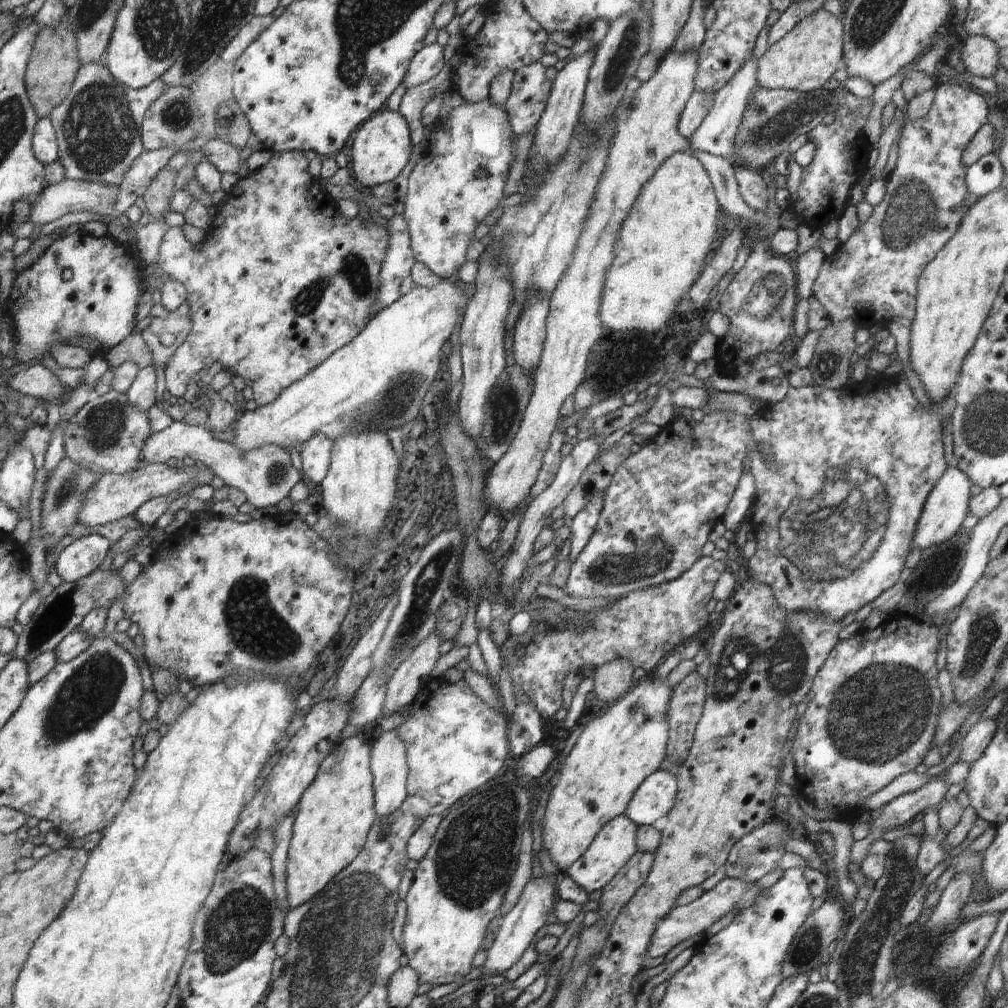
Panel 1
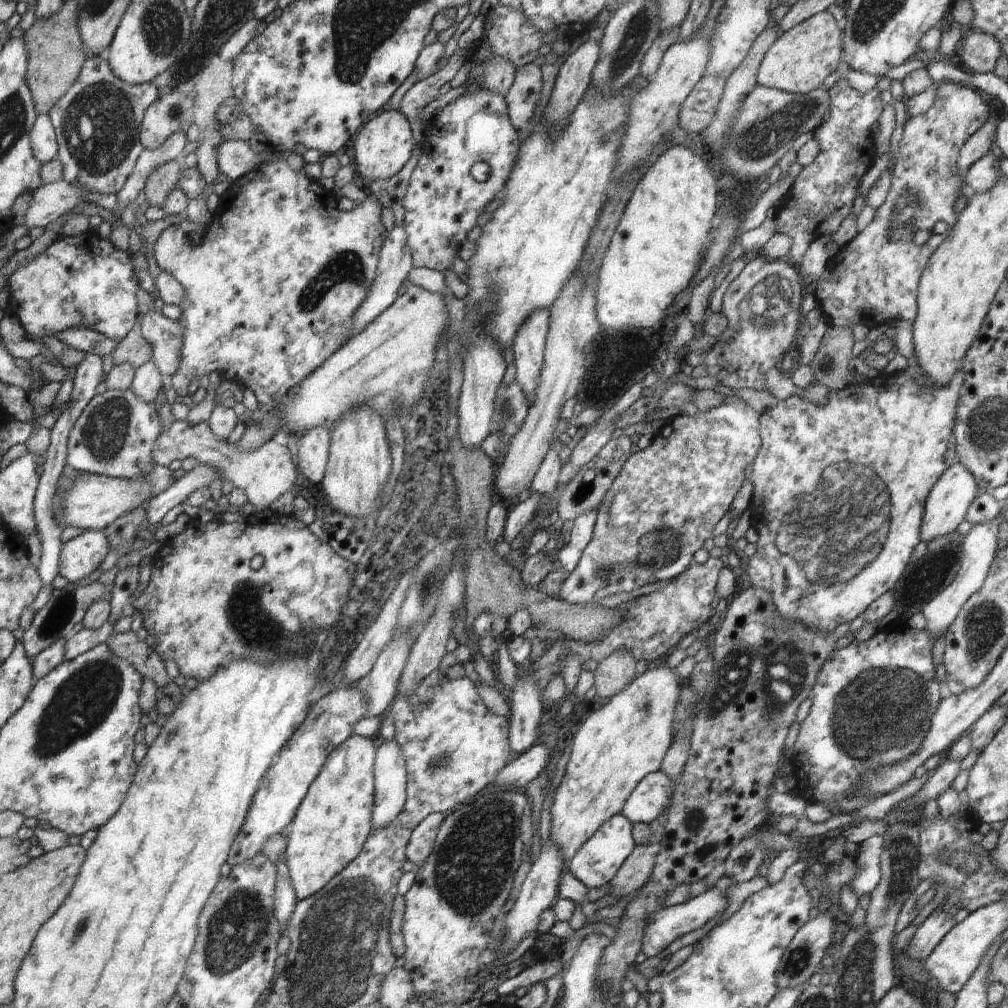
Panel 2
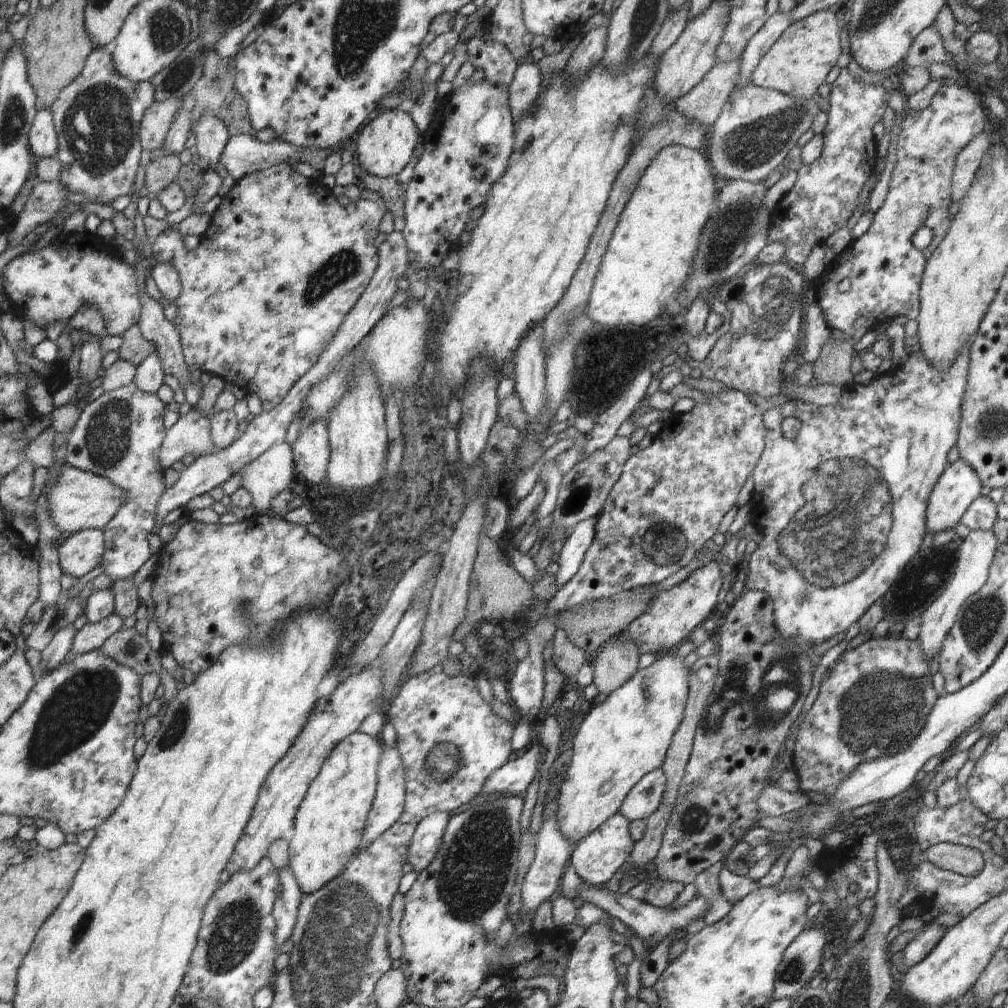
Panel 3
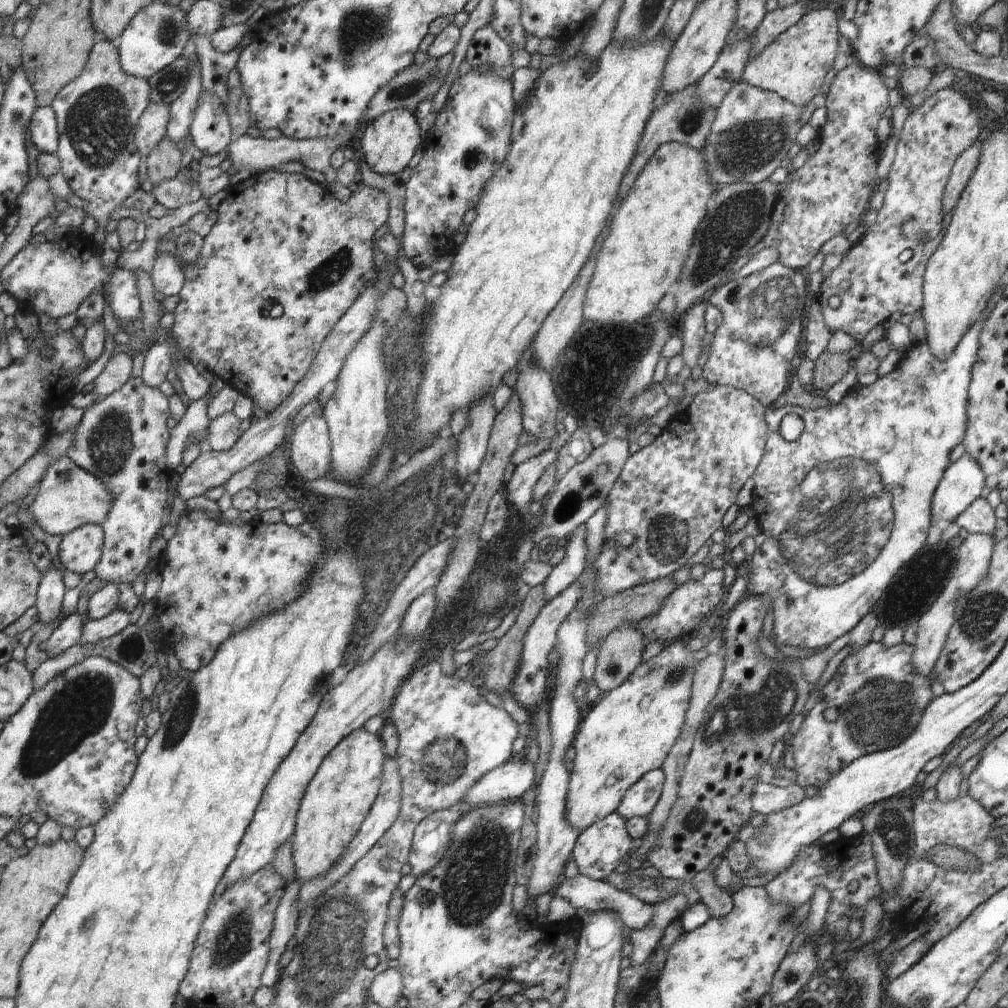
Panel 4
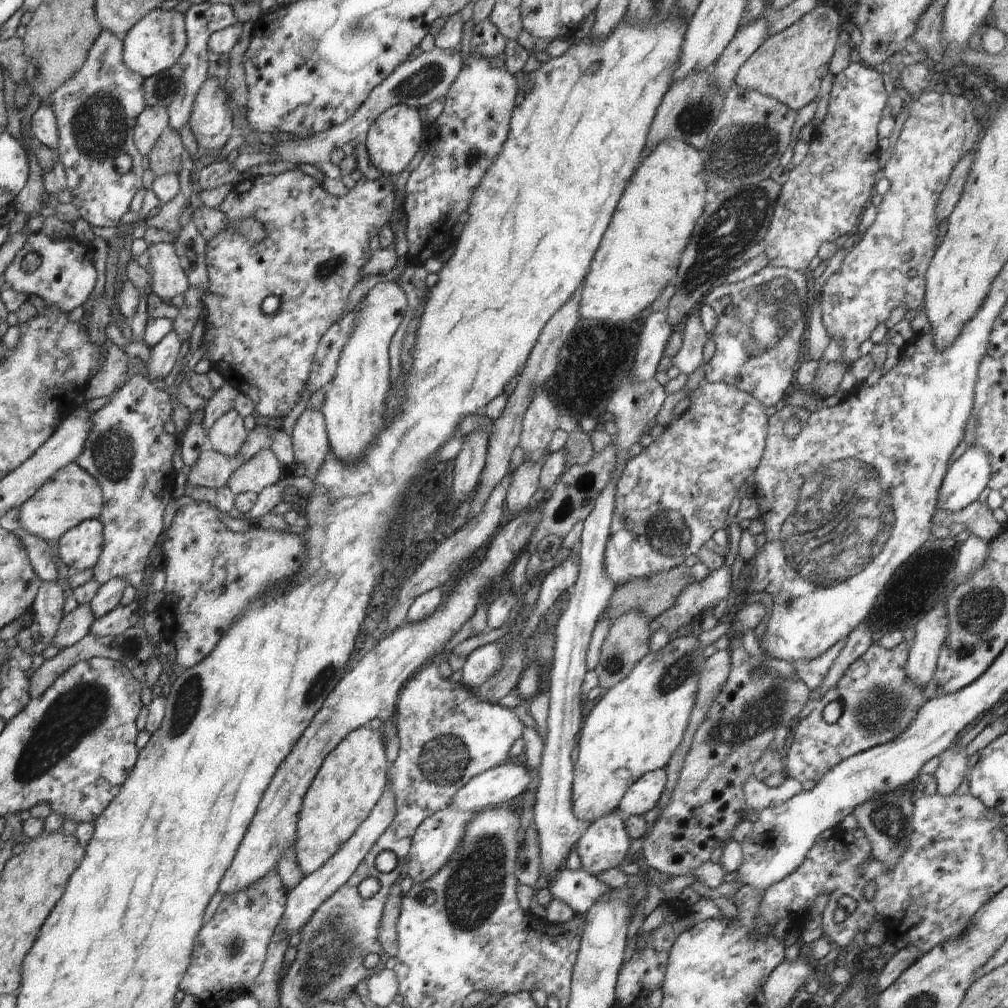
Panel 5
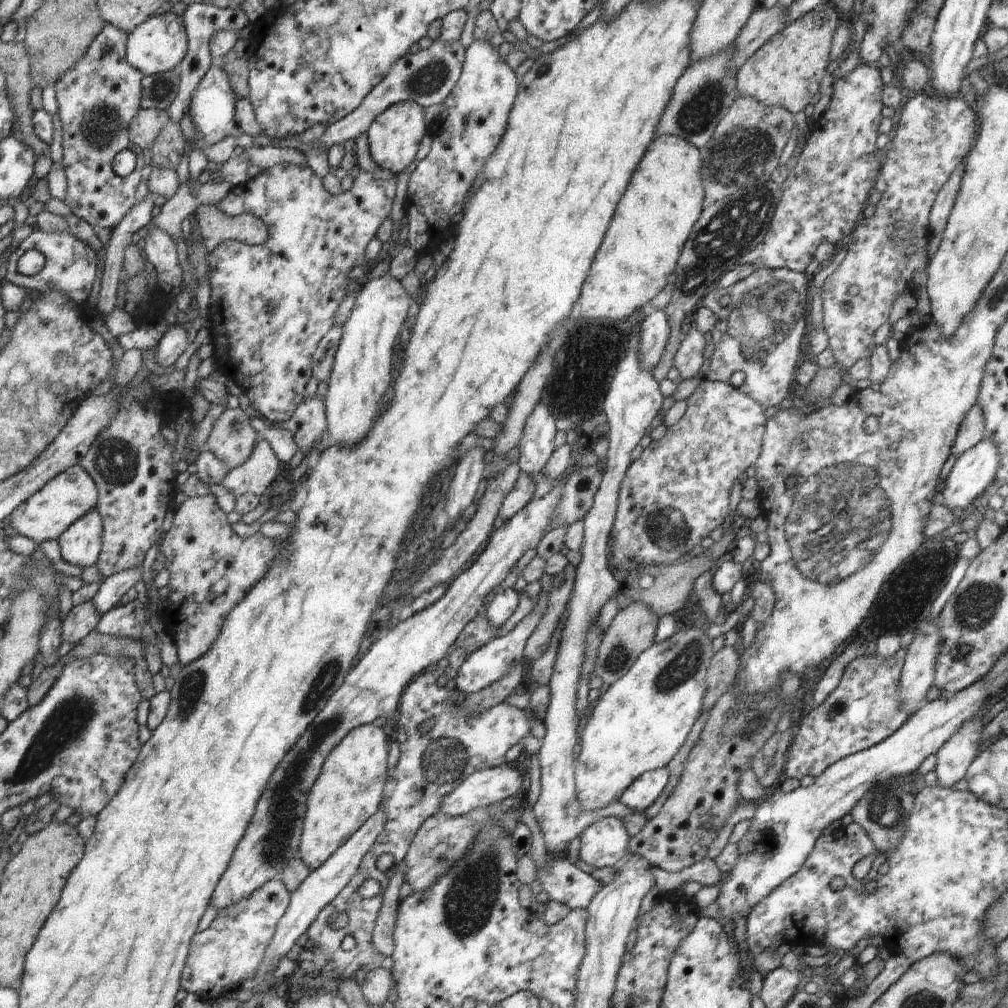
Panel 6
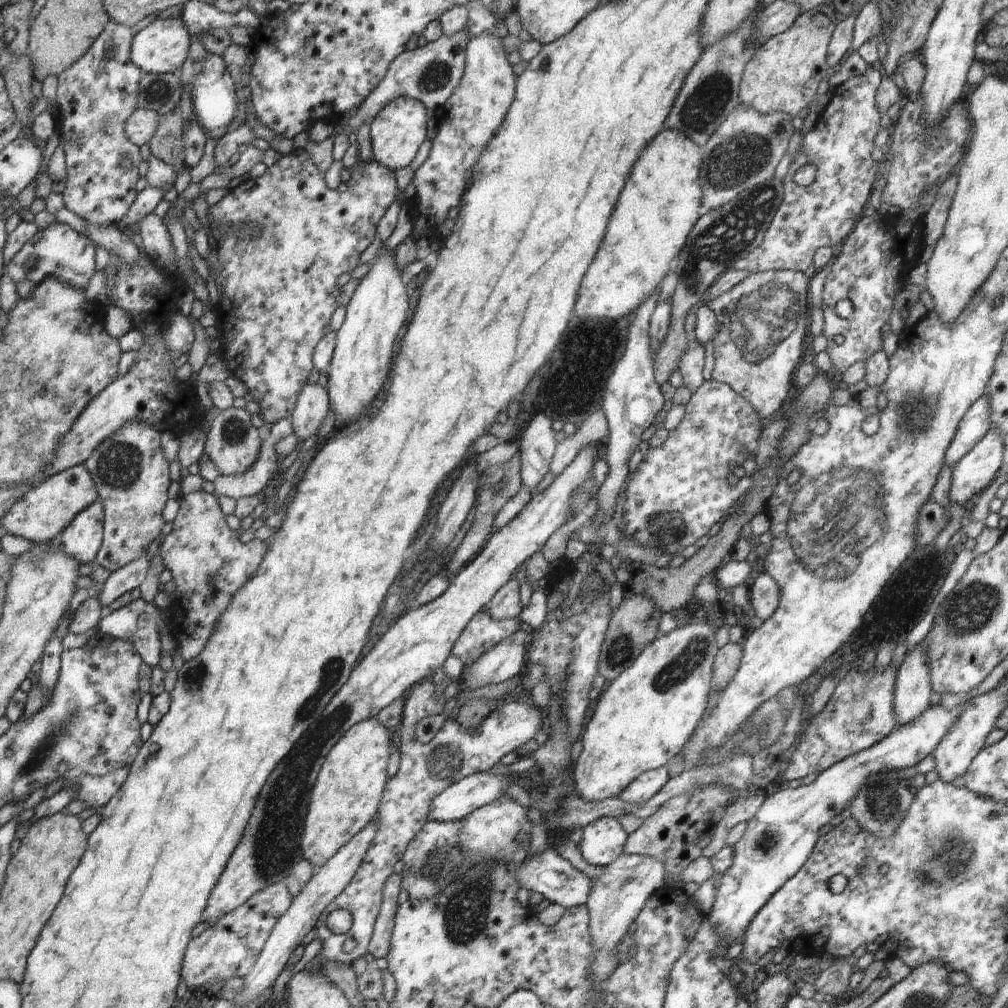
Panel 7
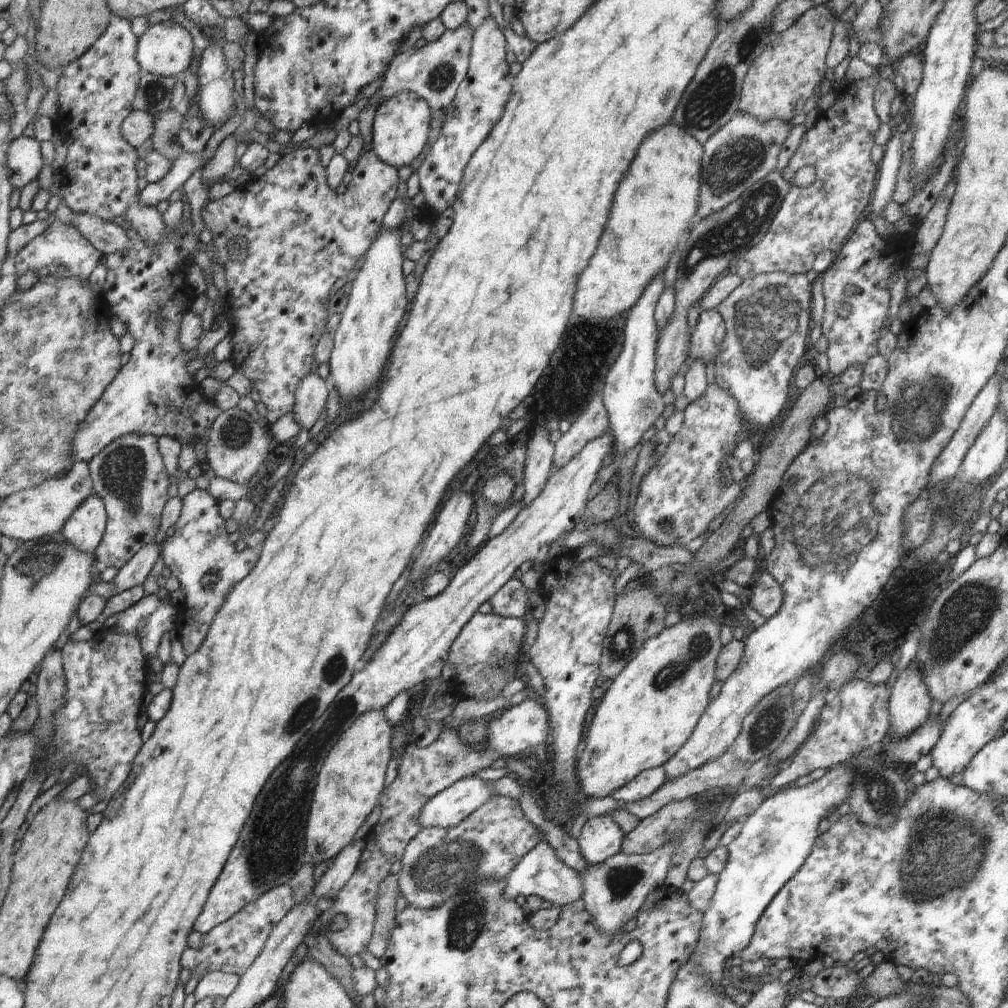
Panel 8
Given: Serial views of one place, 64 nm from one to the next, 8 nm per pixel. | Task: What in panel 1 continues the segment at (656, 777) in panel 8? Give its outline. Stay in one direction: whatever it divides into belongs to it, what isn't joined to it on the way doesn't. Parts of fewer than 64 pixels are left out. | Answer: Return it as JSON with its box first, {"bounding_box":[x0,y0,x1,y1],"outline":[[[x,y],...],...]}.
{"bounding_box":[623,769,677,825],"outline":[[[659,769],[647,777],[636,790],[623,816],[638,825],[653,825],[674,807],[677,779]]]}

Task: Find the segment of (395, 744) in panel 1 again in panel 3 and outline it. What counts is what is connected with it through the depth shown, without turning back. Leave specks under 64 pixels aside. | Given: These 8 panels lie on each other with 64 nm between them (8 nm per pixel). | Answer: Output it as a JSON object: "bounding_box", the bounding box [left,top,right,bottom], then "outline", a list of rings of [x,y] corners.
{"bounding_box":[358,745,405,852],"outline":[[[384,745],[377,776],[375,800],[365,823],[358,852],[364,851],[376,838],[387,832],[402,815],[405,777],[396,746],[389,748]]]}

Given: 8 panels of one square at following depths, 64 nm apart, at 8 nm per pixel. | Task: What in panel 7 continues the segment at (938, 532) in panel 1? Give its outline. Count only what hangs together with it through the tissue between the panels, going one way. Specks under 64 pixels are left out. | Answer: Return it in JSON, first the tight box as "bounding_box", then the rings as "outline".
{"bounding_box":[950,429,1004,504],"outline":[[[991,429],[985,436],[966,454],[961,462],[956,464],[952,472],[952,488],[950,501],[964,504],[976,493],[988,488],[997,478],[1004,455],[1003,437],[997,429]]]}

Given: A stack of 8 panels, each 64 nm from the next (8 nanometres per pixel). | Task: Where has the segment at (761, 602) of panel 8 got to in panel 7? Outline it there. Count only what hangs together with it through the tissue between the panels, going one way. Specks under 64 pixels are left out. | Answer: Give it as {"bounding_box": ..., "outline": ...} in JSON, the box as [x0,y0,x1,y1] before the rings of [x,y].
{"bounding_box":[749,573,779,621],"outline":[[[767,573],[749,583],[752,610],[763,621],[769,620],[779,606],[778,584]]]}

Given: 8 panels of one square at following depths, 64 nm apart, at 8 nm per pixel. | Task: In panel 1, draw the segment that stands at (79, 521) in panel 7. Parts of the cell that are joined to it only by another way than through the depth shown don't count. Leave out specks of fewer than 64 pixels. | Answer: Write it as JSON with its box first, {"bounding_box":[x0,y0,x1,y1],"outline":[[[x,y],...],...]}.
{"bounding_box":[55,534,112,583],"outline":[[[92,534],[72,542],[56,558],[55,569],[63,583],[76,583],[106,565],[112,542]]]}

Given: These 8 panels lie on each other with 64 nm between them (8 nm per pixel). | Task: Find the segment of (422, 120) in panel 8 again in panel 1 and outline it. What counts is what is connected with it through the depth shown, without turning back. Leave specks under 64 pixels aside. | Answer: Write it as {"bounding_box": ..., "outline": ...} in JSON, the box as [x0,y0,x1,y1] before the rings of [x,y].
{"bounding_box":[352,109,414,188],"outline":[[[387,109],[372,115],[358,128],[352,142],[352,168],[355,178],[368,188],[391,182],[407,166],[414,144],[410,128],[399,112]]]}

